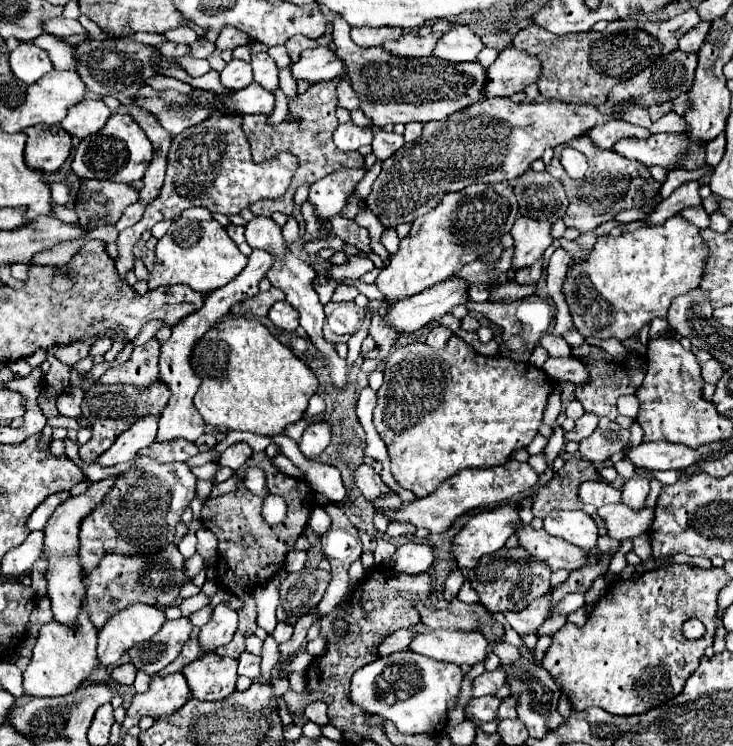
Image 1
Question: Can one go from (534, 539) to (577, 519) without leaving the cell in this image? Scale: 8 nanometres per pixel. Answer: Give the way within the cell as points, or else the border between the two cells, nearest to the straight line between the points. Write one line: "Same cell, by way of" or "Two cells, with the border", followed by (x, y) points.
Two cells, with the border (543, 529), (546, 532), (548, 532), (548, 534), (567, 540), (570, 544), (574, 544), (574, 546), (582, 548), (582, 550), (585, 550), (589, 553)

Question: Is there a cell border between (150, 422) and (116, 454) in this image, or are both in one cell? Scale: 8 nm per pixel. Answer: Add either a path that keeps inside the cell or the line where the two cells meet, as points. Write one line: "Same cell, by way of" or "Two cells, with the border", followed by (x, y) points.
Same cell, by way of (118, 454)

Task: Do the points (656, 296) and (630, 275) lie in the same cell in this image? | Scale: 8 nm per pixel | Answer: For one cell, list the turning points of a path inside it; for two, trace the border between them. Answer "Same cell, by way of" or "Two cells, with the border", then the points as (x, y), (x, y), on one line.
Same cell, by way of (640, 292)

